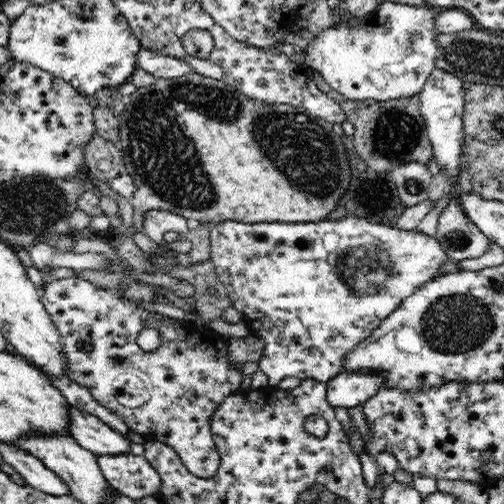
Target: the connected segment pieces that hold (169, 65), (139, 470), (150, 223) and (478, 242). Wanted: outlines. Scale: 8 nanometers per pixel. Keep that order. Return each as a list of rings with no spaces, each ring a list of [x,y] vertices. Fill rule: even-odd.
[[[141,48],[137,56],[137,66],[157,79],[178,78],[193,72],[193,68],[186,60],[172,58],[170,55],[166,56],[145,48]]]
[[[100,455],[97,460],[108,484],[135,501],[156,496],[162,488],[159,472],[142,455]]]
[[[148,210],[144,214],[144,231],[150,230],[150,238],[160,246],[164,246],[164,234],[176,232],[184,234],[188,232],[188,220],[164,210]]]
[[[460,192],[452,197],[438,218],[435,233],[440,247],[451,260],[461,262],[483,258],[490,246],[490,239],[474,225],[459,204]]]

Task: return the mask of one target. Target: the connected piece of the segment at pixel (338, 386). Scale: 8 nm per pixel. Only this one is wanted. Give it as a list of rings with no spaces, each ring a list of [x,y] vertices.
[[[342,371],[326,382],[328,406],[352,409],[372,398],[384,386],[384,375],[368,371]]]

